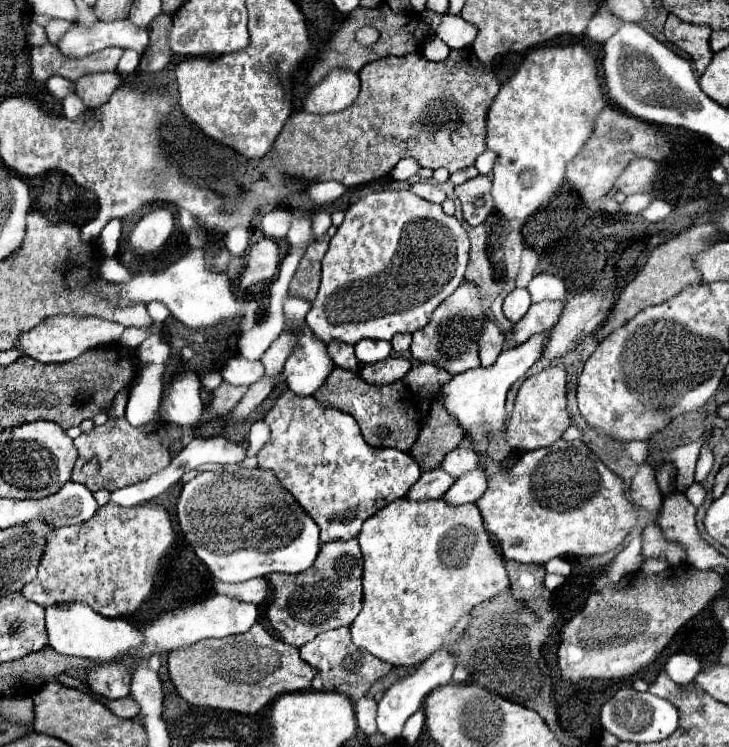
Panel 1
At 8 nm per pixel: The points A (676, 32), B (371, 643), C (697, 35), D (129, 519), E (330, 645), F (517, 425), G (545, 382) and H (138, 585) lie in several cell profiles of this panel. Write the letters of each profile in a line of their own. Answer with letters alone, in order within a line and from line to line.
A C
B
D H
E
F G

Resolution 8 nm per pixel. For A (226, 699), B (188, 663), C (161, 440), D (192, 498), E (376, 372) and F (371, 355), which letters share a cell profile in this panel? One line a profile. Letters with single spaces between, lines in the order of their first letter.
A B
C
D
E
F

